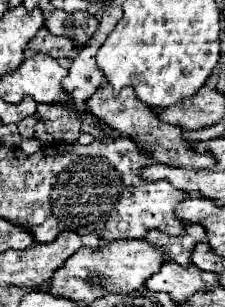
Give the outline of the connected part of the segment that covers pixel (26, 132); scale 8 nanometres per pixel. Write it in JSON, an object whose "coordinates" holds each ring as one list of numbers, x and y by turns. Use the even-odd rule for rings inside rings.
{"coordinates":[[35,113,20,121,20,123,17,124,20,135,23,138,33,137,34,127,36,126,39,120,40,120,39,114]]}

